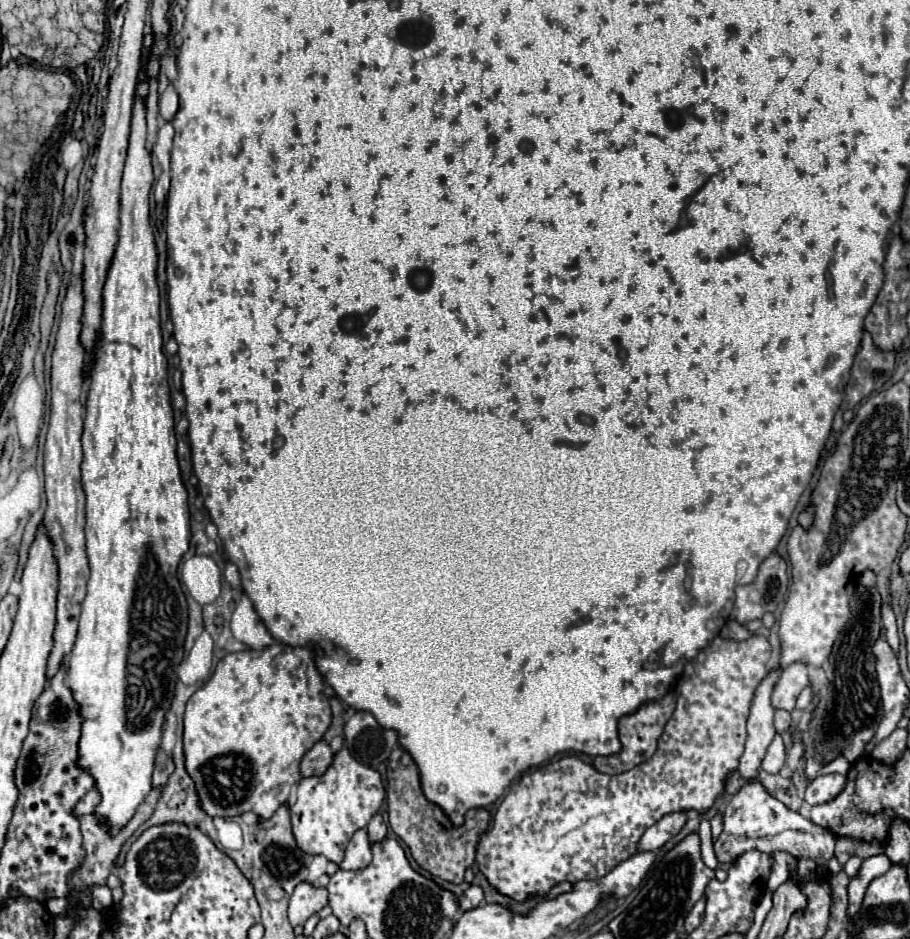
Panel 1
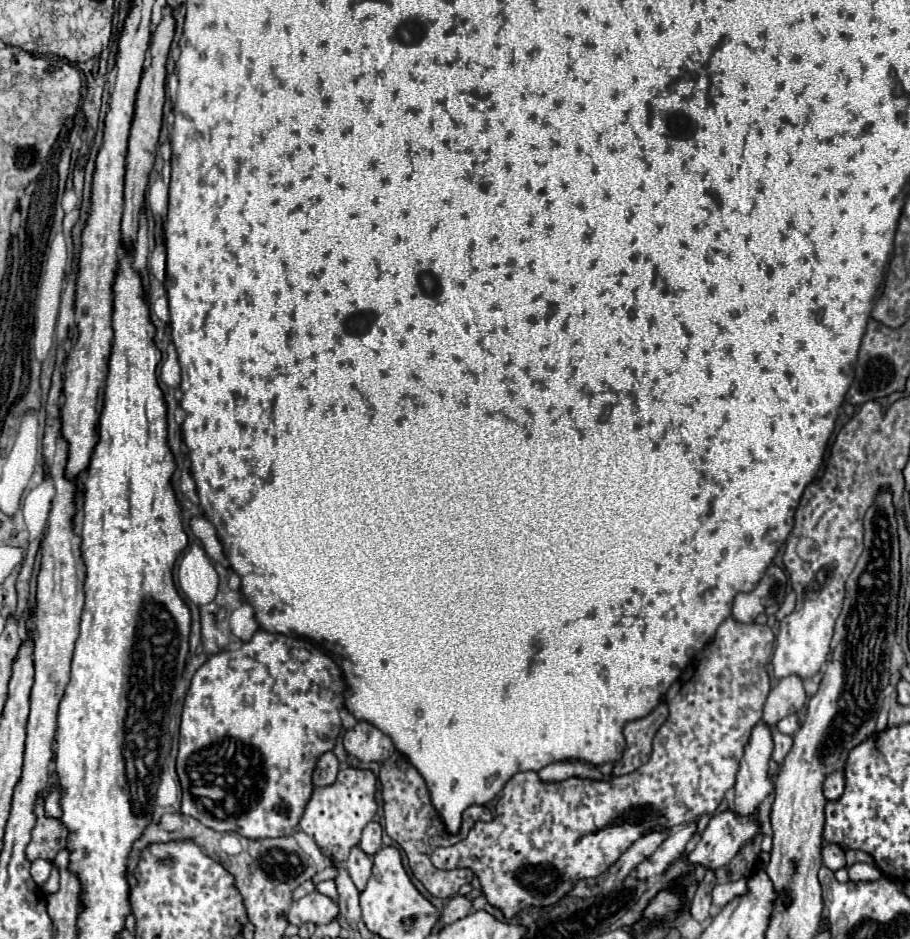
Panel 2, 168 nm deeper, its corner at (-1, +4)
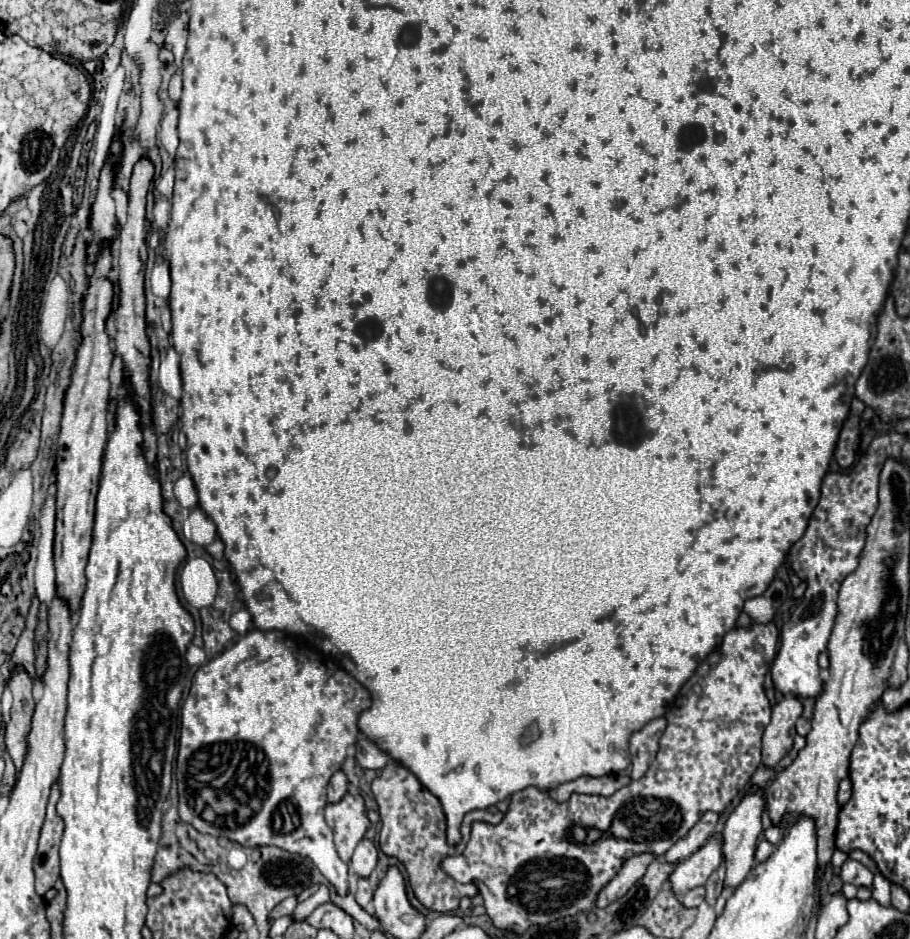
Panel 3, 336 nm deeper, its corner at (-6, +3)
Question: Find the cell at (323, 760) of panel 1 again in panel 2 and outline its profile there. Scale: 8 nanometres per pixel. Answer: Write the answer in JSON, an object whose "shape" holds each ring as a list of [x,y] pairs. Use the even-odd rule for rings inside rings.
{"shape":[[[327,752],[317,762],[317,770],[313,774],[313,782],[317,786],[329,786],[337,778],[337,772],[339,772],[339,762],[337,762],[333,752]]]}

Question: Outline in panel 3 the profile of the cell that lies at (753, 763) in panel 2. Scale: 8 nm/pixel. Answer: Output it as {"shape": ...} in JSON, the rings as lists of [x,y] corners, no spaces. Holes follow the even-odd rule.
{"shape":[[[752,785],[740,799],[740,803],[736,805],[736,809],[730,813],[730,817],[726,819],[726,827],[724,827],[724,861],[726,861],[726,887],[736,887],[740,885],[748,871],[754,865],[754,851],[756,851],[756,843],[758,843],[758,835],[762,833],[762,811],[766,809],[766,797],[762,793],[762,789],[758,785]]]}

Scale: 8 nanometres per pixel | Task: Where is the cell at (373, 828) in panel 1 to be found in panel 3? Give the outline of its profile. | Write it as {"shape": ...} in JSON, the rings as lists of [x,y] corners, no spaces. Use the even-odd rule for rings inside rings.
{"shape":[[[364,837],[364,839],[358,843],[356,851],[354,851],[352,871],[354,871],[356,875],[360,875],[360,877],[368,877],[368,875],[374,871],[376,863],[378,863],[378,847],[374,845],[372,839]]]}

